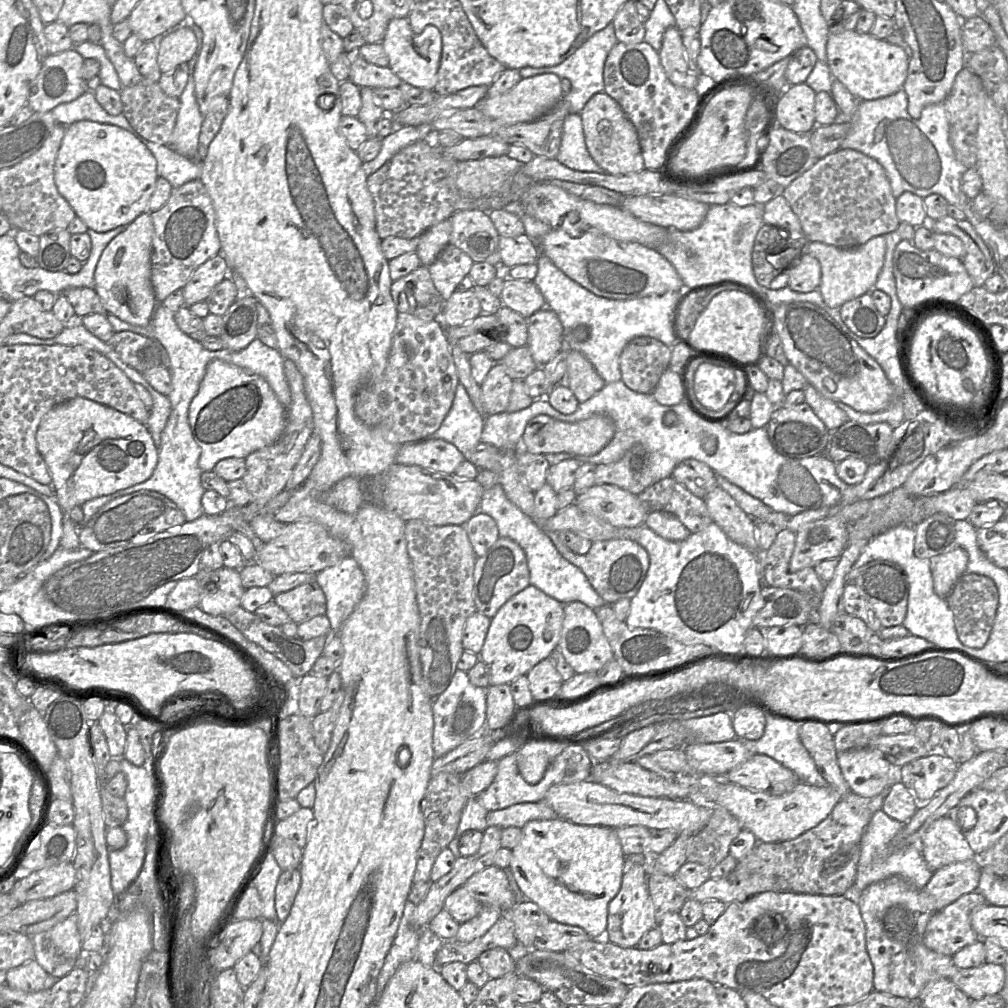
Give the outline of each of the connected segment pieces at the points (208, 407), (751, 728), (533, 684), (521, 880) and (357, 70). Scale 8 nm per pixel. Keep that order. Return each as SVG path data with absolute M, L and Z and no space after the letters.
M215 359L207 365L199 390L190 403L188 419L193 438L201 449L199 468L209 472L222 459L245 459L252 452L273 444L284 431L286 408L264 378Z
M741 704L730 710L736 738L760 739L765 731L766 715L761 708L752 704Z
M550 658L538 662L527 674L529 690L533 699L548 700L557 695L563 680Z
M555 818L531 820L521 831L519 843L511 850L508 870L524 897L535 902L551 920L579 926L591 939L604 938L608 905L619 892L626 869L616 829Z
M356 54L352 55L348 80L359 87L369 88L394 88L402 83L388 66L381 67L368 63Z

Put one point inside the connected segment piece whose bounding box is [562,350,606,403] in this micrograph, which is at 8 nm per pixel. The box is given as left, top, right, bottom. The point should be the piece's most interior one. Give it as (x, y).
(581, 377)

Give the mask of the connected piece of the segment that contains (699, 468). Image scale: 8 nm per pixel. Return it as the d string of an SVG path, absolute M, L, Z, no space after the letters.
M695 459L680 462L674 468L672 477L702 499L718 486L715 472L707 464Z

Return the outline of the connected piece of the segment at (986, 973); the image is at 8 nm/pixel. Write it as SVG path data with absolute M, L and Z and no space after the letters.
M984 963L979 967L958 969L950 978L971 1000L1001 992L1005 984L1003 965Z

